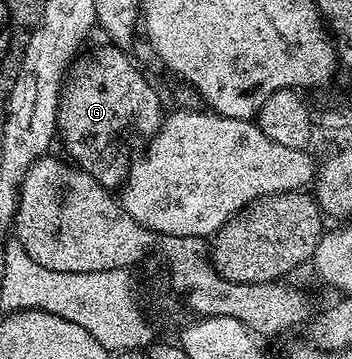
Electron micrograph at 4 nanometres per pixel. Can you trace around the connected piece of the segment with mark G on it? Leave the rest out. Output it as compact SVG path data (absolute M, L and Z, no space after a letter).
M105 46L79 58L69 68L58 105L57 134L74 166L100 181L100 185L118 189L130 170L130 147L141 148L154 138L162 128L164 110L157 89L126 56L127 52L121 47Z

